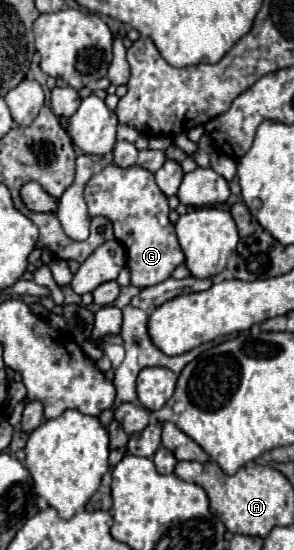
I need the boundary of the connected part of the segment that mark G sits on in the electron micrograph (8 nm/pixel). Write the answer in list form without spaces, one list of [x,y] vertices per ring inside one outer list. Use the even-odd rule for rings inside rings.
[[[115,164],[105,166],[87,182],[85,202],[91,218],[103,216],[113,222],[115,238],[127,250],[127,266],[131,270],[133,286],[145,288],[149,284],[159,284],[169,278],[179,264],[183,264],[185,256],[175,238],[175,228],[169,222],[167,196],[157,188],[155,176],[145,172],[145,168],[117,168]]]

